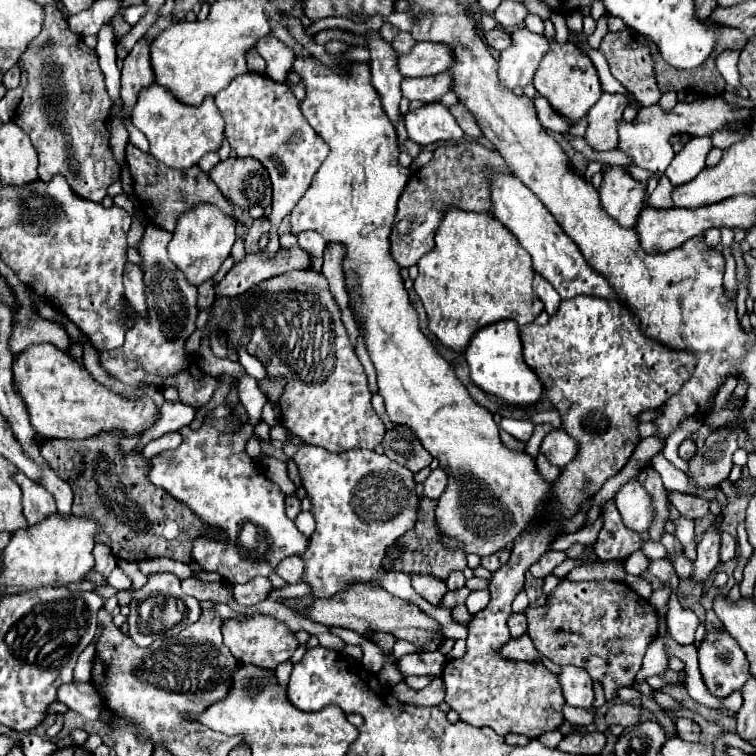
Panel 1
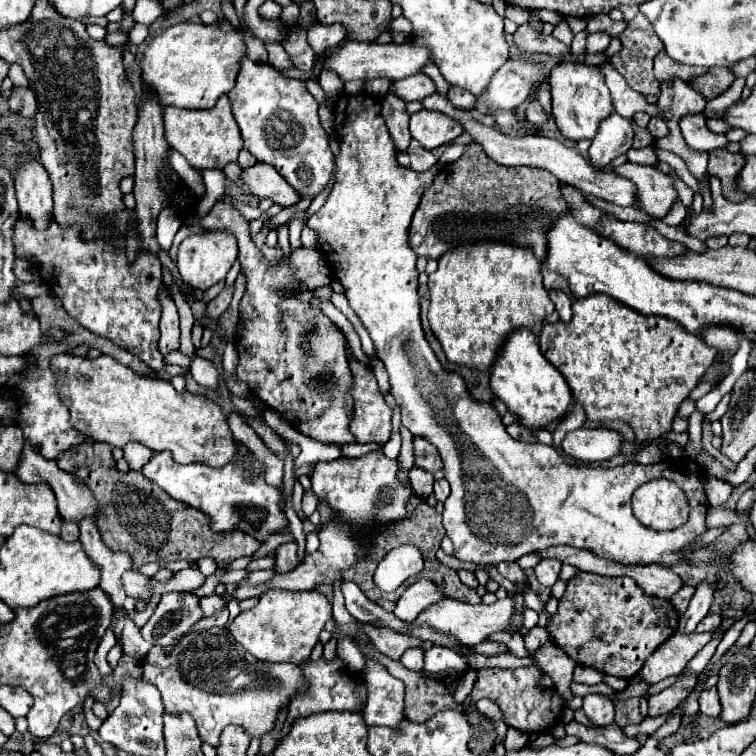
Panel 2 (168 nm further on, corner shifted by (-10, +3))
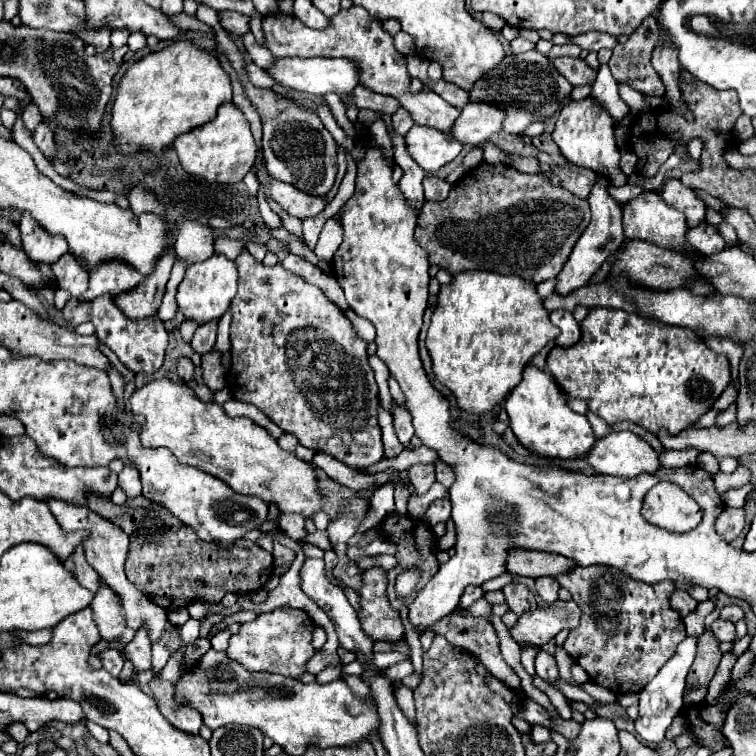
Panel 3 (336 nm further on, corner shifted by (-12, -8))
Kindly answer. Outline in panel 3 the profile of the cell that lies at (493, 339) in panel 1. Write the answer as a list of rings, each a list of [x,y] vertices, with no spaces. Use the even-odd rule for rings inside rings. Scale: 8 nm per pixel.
[[[532,362],[526,364],[520,384],[506,396],[504,410],[508,412],[508,422],[518,442],[528,450],[534,450],[546,458],[580,458],[596,442],[588,418],[576,414],[568,406],[566,392],[558,382],[544,370],[536,368]]]

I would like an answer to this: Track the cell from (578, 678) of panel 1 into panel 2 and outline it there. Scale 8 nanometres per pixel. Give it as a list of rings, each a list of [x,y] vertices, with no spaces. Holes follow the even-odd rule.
[[[586,695],[582,709],[592,725],[606,727],[614,721],[614,705],[604,695]]]

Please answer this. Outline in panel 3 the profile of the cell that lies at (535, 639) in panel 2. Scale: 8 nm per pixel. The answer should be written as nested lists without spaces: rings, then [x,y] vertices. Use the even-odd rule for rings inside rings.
[[[540,650],[536,656],[536,674],[544,680],[554,680],[558,678],[558,668],[556,668],[556,660],[550,652]]]

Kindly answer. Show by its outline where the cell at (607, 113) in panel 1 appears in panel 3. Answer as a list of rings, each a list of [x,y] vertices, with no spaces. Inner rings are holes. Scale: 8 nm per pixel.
[[[598,174],[598,180],[594,184],[594,188],[590,190],[590,196],[588,196],[588,204],[590,204],[590,210],[592,210],[592,220],[588,224],[588,228],[582,232],[580,240],[576,242],[576,248],[572,250],[568,262],[564,264],[562,272],[556,276],[558,284],[556,284],[556,292],[558,294],[570,294],[572,290],[588,284],[588,280],[592,278],[592,272],[596,272],[602,262],[618,250],[618,246],[622,244],[624,240],[624,232],[622,232],[622,210],[620,210],[620,204],[610,196],[608,192],[608,178],[600,176]]]

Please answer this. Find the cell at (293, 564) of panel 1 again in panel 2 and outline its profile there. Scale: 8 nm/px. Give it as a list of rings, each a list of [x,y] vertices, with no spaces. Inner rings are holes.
[[[290,541],[290,543],[280,545],[274,555],[276,555],[276,567],[274,567],[276,573],[288,573],[288,571],[296,569],[296,565],[298,565],[296,541]]]

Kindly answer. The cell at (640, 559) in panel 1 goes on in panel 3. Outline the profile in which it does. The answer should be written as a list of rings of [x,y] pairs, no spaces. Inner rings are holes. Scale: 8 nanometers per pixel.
[[[724,507],[716,519],[716,532],[722,536],[722,540],[732,542],[742,532],[742,528],[744,528],[744,510]]]

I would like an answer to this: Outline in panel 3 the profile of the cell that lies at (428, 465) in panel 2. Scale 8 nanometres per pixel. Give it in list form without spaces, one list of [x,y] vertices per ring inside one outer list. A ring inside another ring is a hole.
[[[436,460],[436,462],[434,462],[434,466],[436,466],[436,480],[438,480],[440,484],[444,484],[446,488],[450,488],[450,486],[452,486],[452,482],[454,482],[452,468],[450,468],[448,464],[444,464],[442,460]]]

